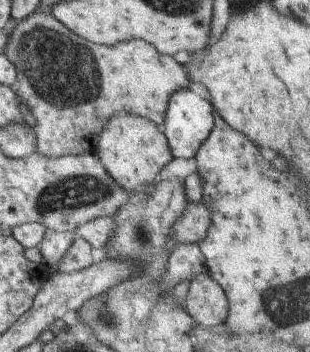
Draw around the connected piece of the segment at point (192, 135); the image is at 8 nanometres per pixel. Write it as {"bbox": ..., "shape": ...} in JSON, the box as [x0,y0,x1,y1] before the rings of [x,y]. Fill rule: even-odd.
{"bbox":[164,89,214,160],"shape":[[[188,89],[176,91],[167,107],[166,117],[164,118],[164,135],[168,139],[168,147],[172,151],[172,157],[188,160],[196,157],[197,151],[202,143],[208,139],[210,131],[214,125],[213,105],[202,99]]]}

